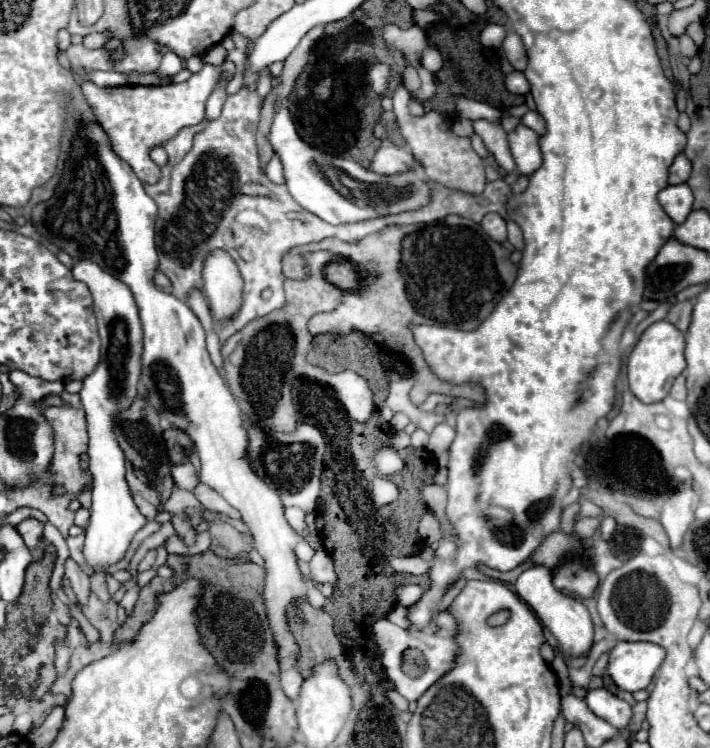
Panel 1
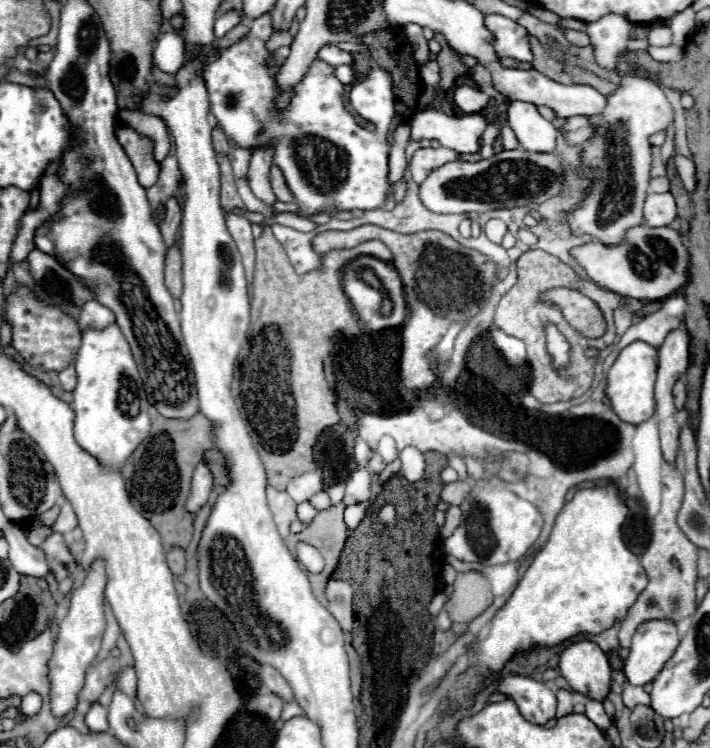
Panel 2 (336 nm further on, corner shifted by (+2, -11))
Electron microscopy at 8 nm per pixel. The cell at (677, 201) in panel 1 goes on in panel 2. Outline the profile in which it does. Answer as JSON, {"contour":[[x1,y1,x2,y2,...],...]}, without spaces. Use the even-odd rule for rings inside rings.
{"contour":[[650,193,644,201,644,223,648,227,664,227,676,219,676,203,672,193]]}

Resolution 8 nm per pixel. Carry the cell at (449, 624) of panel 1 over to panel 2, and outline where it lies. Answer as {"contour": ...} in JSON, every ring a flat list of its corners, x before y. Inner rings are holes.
{"contour":[[594,699,586,701,586,717,588,717,590,721,594,721,602,731,606,731,606,729,612,725,612,721,610,721,610,717,606,715,602,703,600,703,600,701,594,701]]}

